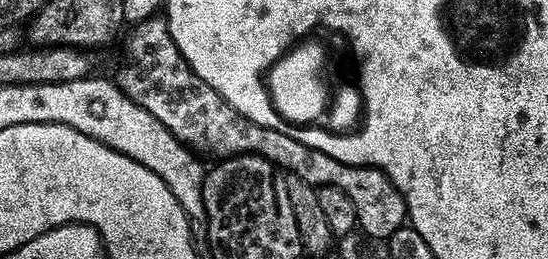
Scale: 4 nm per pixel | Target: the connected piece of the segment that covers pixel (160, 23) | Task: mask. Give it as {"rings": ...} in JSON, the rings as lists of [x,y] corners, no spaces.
{"rings":[[[166,17],[147,18],[143,22],[134,23],[130,29],[131,35],[127,38],[127,55],[123,58],[123,67],[119,70],[117,85],[137,105],[145,108],[145,112],[157,116],[157,120],[161,120],[161,124],[165,124],[165,128],[169,128],[169,132],[173,132],[173,136],[177,136],[177,140],[184,146],[200,155],[216,154],[214,157],[219,160],[236,154],[259,154],[274,166],[279,167],[280,171],[301,176],[301,180],[305,180],[311,186],[341,188],[341,192],[345,192],[349,200],[353,200],[353,208],[357,208],[358,229],[360,231],[363,229],[371,238],[389,240],[393,232],[397,232],[408,221],[407,205],[401,192],[391,182],[391,175],[372,166],[350,166],[344,162],[338,162],[333,160],[333,156],[317,148],[309,148],[304,142],[293,140],[293,136],[285,136],[285,132],[258,126],[253,120],[241,116],[241,112],[237,112],[233,104],[225,101],[212,86],[205,84],[205,80],[201,80],[201,76],[197,76],[197,72],[193,72],[193,68],[189,68],[189,64],[181,56],[169,32]]]}

